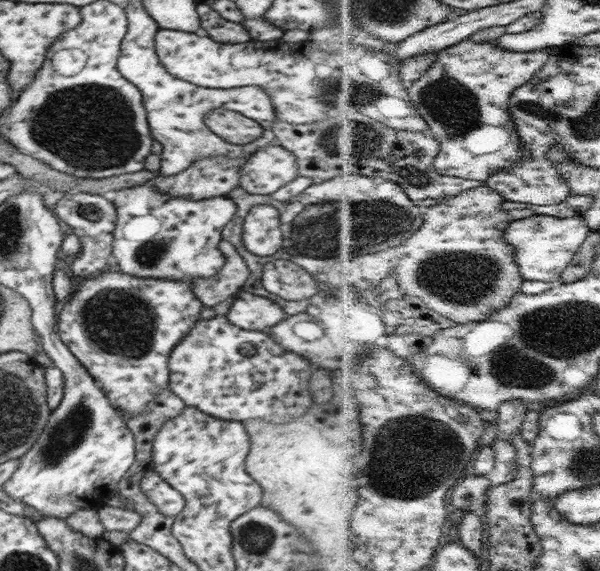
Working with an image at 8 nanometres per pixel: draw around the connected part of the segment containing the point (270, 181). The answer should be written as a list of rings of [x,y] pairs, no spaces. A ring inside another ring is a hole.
[[[272,143],[253,152],[240,171],[240,187],[247,193],[271,195],[298,176],[296,157]]]

